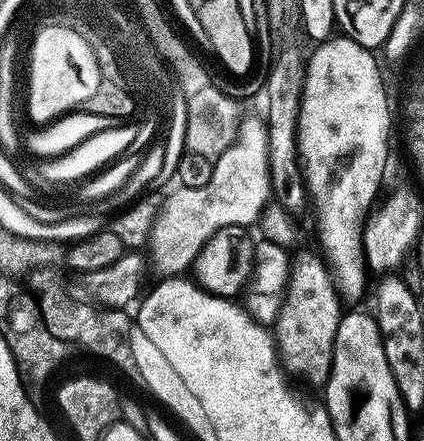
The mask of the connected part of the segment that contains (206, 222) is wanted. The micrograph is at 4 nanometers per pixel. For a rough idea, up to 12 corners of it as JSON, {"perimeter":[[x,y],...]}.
{"perimeter":[[245,123],[206,188],[163,199],[146,250],[180,276],[270,201],[268,127]]}

